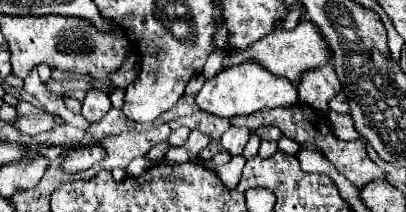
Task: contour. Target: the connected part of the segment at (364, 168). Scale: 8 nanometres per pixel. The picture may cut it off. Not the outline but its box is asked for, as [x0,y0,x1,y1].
[230,103,384,187]

